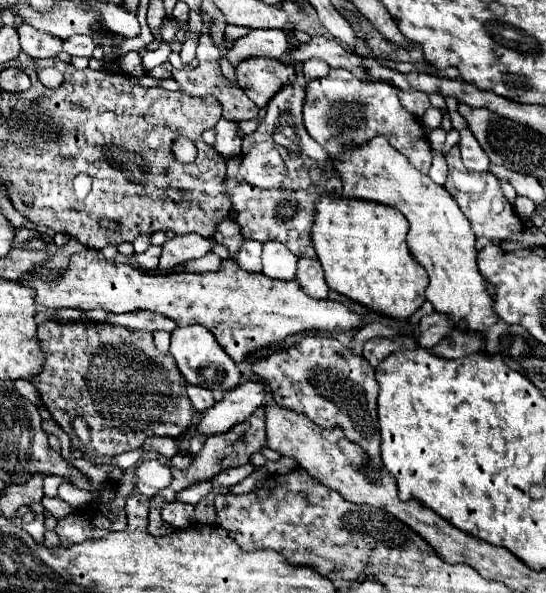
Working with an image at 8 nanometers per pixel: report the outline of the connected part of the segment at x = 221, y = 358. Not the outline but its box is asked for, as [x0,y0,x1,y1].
[171,324,241,392]

